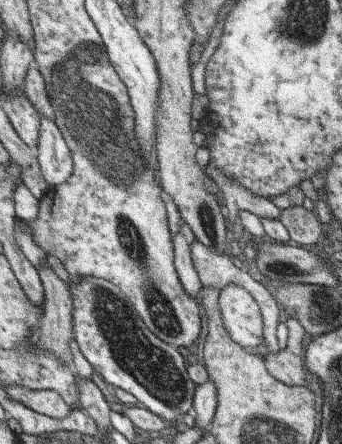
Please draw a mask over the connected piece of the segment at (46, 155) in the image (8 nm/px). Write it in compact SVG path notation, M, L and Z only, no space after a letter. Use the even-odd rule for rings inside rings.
M39 113L39 135L35 157L44 180L53 185L63 183L73 171L69 149L55 124Z

